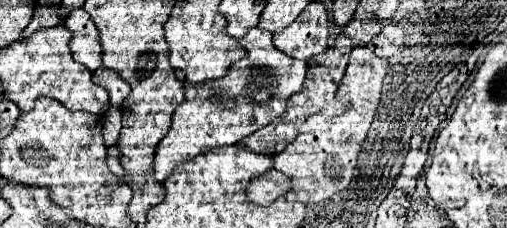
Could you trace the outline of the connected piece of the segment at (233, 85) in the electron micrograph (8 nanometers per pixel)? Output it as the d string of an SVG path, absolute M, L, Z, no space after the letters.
M253 28L245 34L245 38L239 40L239 44L245 48L247 58L243 58L239 64L233 64L225 78L201 84L185 84L185 102L173 112L171 128L155 152L153 170L157 182L169 178L169 174L173 174L181 162L197 158L201 150L233 146L241 138L267 126L285 112L289 96L303 88L305 70L309 68L307 62L295 60L277 50L267 30Z

